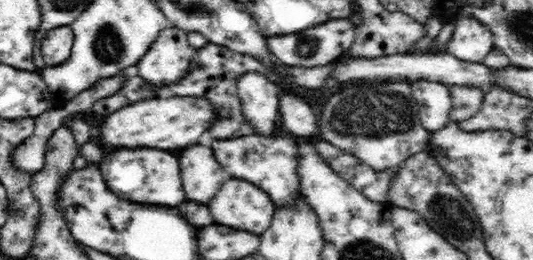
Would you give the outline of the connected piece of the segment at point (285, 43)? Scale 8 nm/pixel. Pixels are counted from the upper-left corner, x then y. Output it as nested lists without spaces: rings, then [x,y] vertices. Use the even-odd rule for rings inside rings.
[[[349,18],[333,19],[320,22],[320,25],[300,30],[298,33],[284,34],[283,36],[269,37],[270,49],[273,55],[276,55],[280,63],[296,67],[320,67],[330,61],[334,62],[349,52],[355,40],[355,27],[351,24]]]

